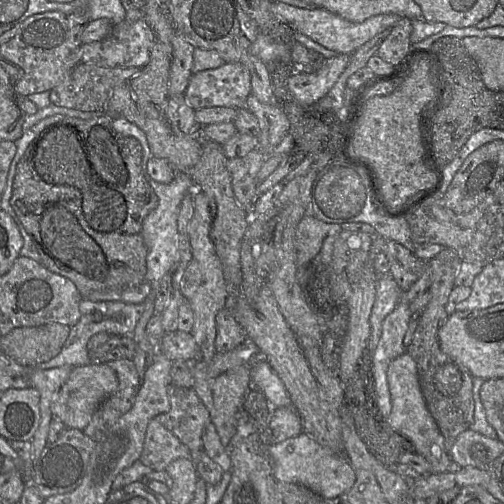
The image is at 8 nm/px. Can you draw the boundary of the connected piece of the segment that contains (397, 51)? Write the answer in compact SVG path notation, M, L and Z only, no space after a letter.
M400 18L389 29L389 35L380 45L376 55L392 65L396 64L411 48L410 34L412 32L412 20Z

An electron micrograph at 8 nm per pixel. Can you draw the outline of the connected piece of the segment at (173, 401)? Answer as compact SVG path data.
M171 384L168 388L170 410L155 418L167 430L172 432L190 451L203 449L202 435L205 427L212 423L209 412L192 388L178 387Z

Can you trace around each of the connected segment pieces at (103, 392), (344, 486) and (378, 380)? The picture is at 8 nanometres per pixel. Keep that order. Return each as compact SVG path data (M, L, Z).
M106 363L75 366L51 403L53 419L59 419L67 428L83 430L91 421L100 404L113 394L119 382L116 372Z
M305 432L277 444L262 444L272 460L273 475L278 482L303 485L327 499L339 499L355 483L355 472L346 456L322 446Z
M398 303L382 322L382 333L374 355L372 355L372 376L379 411L386 419L392 410L391 394L387 382L387 369L392 360L406 352L403 338L412 320L409 305Z

